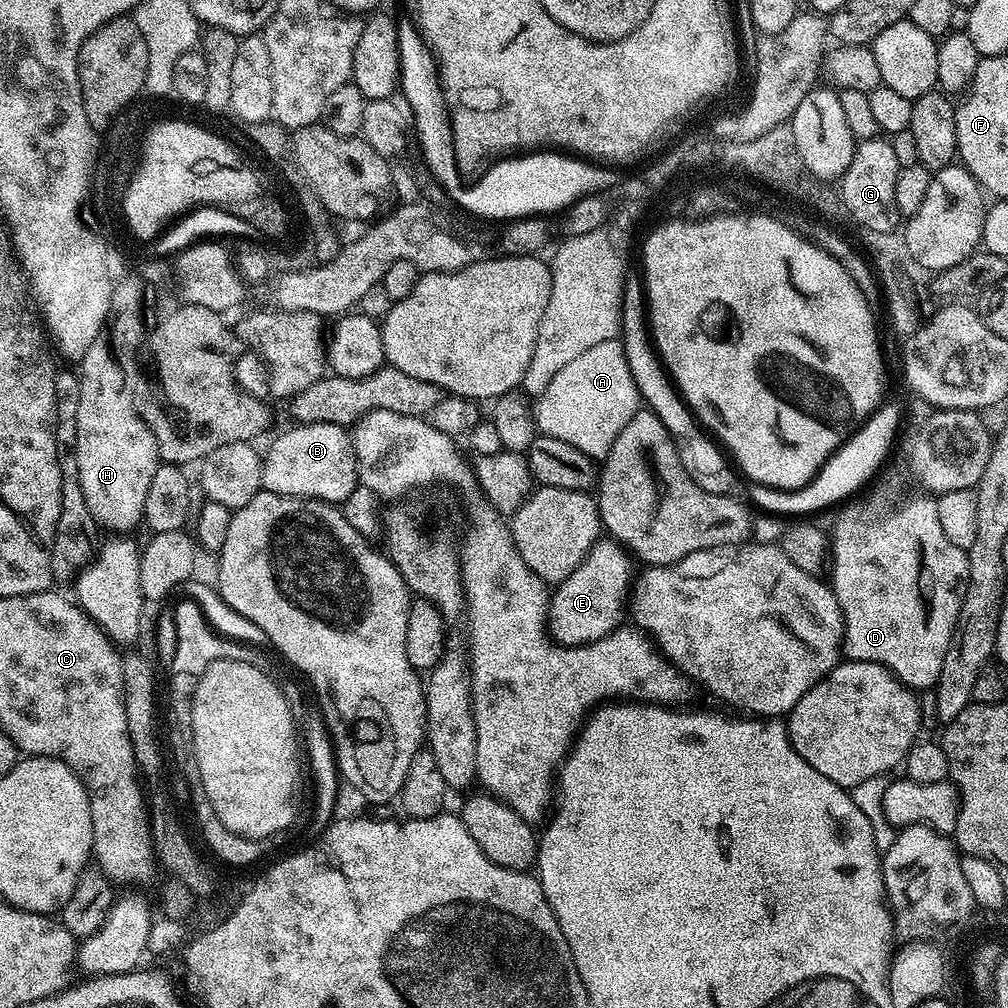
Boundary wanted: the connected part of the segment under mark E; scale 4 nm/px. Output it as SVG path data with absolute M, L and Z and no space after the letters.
M597 539L584 553L576 567L551 589L548 602L548 630L557 643L589 644L612 632L613 629L621 627L620 615L626 612L626 605L630 600L630 585L634 580L633 561L630 559L629 553L616 540L604 539L606 540Z

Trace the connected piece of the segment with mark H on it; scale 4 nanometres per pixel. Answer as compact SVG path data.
M110 394L110 406L98 400L100 396L84 398L82 410L74 410L76 420L76 473L74 479L80 487L84 508L89 517L97 520L104 528L109 528L112 534L128 534L132 527L141 523L143 502L148 484L157 465L161 463L160 448L156 438L151 433L146 420L137 412L137 408L129 403L128 396Z

